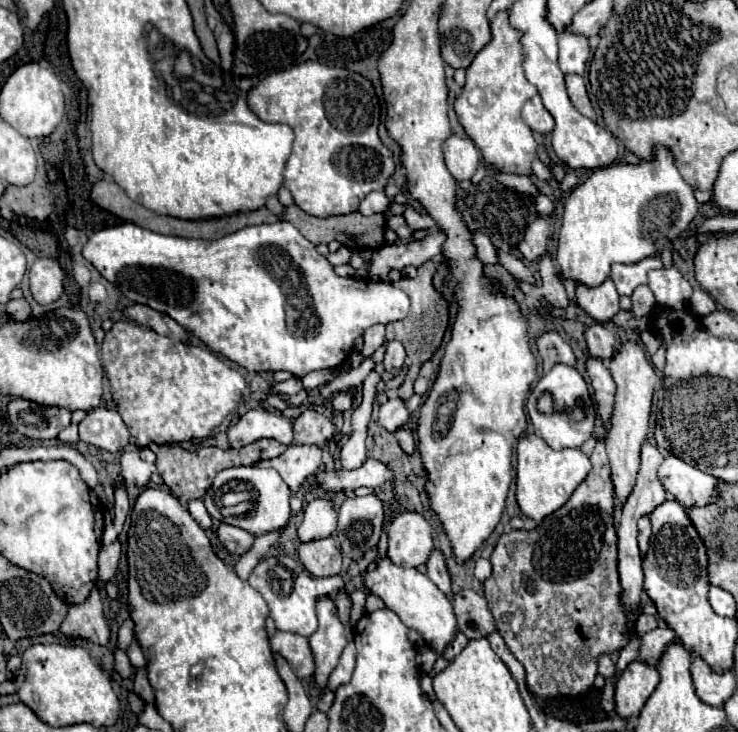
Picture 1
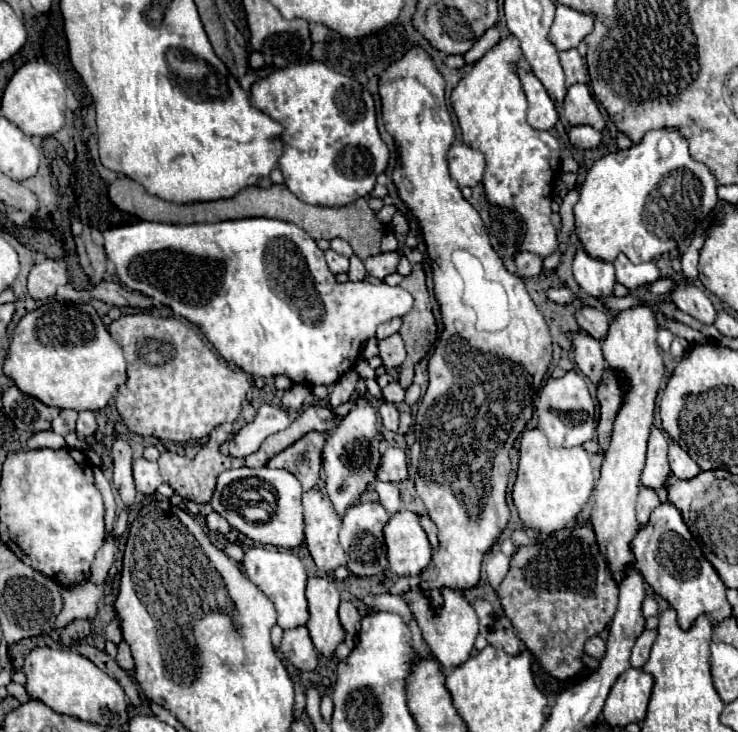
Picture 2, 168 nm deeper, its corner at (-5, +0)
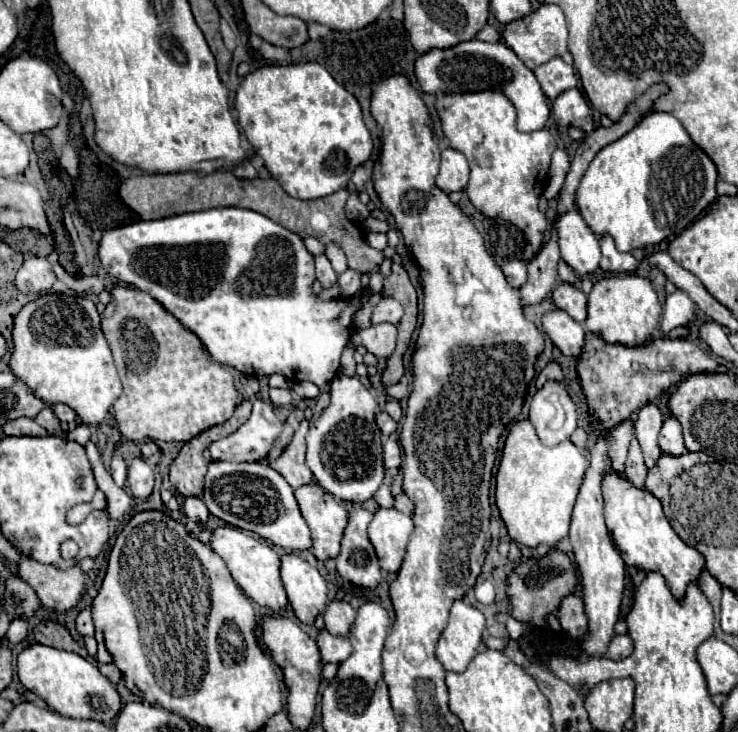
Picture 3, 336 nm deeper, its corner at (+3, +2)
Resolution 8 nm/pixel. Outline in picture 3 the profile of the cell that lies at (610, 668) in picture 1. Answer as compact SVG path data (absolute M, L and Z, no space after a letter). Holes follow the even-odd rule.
M574 593L564 597L564 601L560 603L558 619L560 619L562 629L574 639L582 637L588 631L588 621L586 621L586 615L584 615L582 599L578 595L574 595Z

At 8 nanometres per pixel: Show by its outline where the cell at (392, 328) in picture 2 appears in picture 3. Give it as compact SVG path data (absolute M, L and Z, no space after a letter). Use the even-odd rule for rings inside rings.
M384 297L376 307L374 307L374 313L372 313L372 323L378 325L378 323L398 323L400 317L402 317L402 305L394 299L394 297Z

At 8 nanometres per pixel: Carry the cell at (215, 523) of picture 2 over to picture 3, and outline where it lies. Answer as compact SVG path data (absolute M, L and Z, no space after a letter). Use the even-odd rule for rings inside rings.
M184 497L182 511L188 519L192 519L196 523L204 523L210 517L210 513L208 513L208 509L200 497Z

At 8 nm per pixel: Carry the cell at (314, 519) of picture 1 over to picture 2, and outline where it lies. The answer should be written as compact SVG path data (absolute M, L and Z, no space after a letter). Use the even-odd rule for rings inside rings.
M362 377L358 379L356 391L360 391L356 407L328 435L326 449L322 453L326 471L326 491L338 515L344 515L344 511L366 491L366 485L376 479L376 469L380 465L380 451L378 451L380 435L376 427L376 411L366 401L366 385Z

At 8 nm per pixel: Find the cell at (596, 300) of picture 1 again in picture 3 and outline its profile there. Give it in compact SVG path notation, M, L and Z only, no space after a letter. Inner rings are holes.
M578 209L566 211L552 219L558 233L558 245L562 259L580 275L594 273L600 263L600 245L596 235L588 229Z

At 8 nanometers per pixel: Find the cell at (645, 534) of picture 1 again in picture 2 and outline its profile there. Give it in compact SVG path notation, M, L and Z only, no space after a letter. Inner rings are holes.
M640 487L640 493L638 493L638 503L636 503L636 519L638 519L638 525L640 527L646 527L648 525L648 519L650 519L650 513L660 505L656 493L648 487Z

